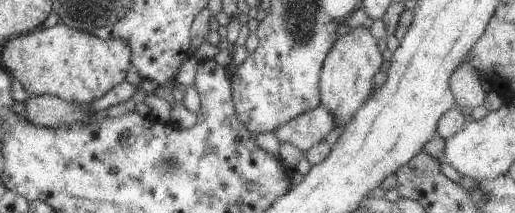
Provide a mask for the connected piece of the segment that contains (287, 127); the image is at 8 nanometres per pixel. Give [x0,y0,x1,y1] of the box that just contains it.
[274,105,335,153]

